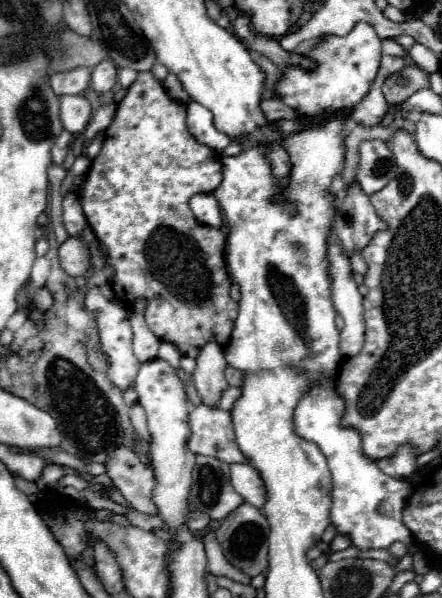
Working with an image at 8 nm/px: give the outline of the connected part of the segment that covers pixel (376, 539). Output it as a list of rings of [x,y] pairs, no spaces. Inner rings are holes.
[[[324,379],[314,385],[300,399],[294,411],[296,433],[306,441],[316,443],[328,459],[332,473],[332,525],[338,533],[346,533],[352,539],[352,545],[358,549],[388,549],[397,541],[410,548],[413,537],[402,523],[402,509],[412,493],[412,485],[408,481],[388,477],[372,459],[364,457],[356,429],[340,425],[342,413],[344,401],[338,397],[334,379]]]

